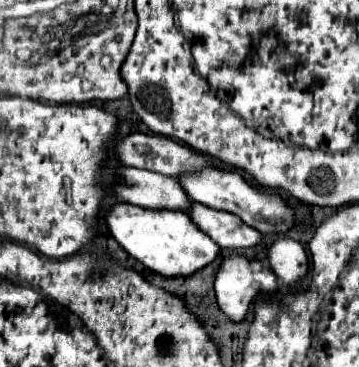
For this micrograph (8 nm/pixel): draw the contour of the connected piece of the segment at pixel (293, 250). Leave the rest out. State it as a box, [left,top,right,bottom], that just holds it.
[269,236,309,286]

